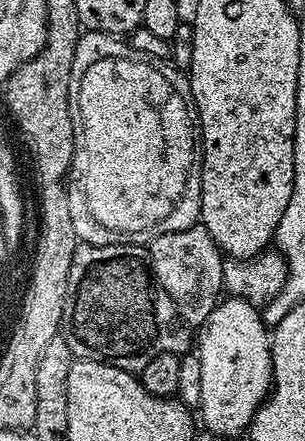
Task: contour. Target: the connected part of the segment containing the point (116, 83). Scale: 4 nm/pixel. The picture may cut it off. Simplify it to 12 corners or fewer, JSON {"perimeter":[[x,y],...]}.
{"perimeter":[[153,69],[81,85],[70,214],[133,237],[194,172],[191,113]]}

